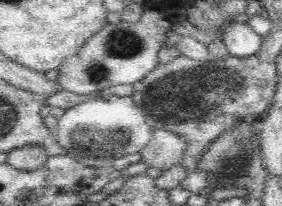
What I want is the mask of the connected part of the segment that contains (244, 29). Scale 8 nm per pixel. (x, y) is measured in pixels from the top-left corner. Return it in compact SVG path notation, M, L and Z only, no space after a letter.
M231 21L228 27L223 29L222 39L226 45L227 51L230 55L236 55L237 57L247 57L247 55L253 55L259 47L261 47L262 37L253 31L253 28L248 22Z

